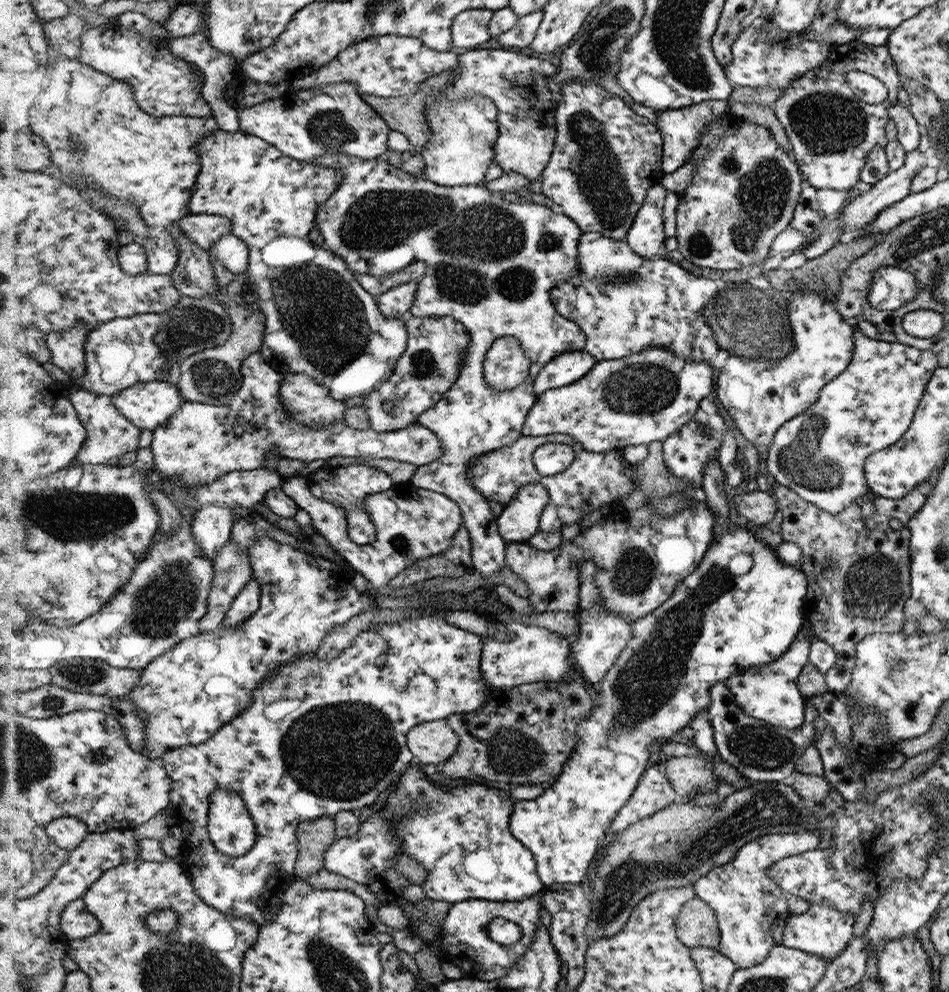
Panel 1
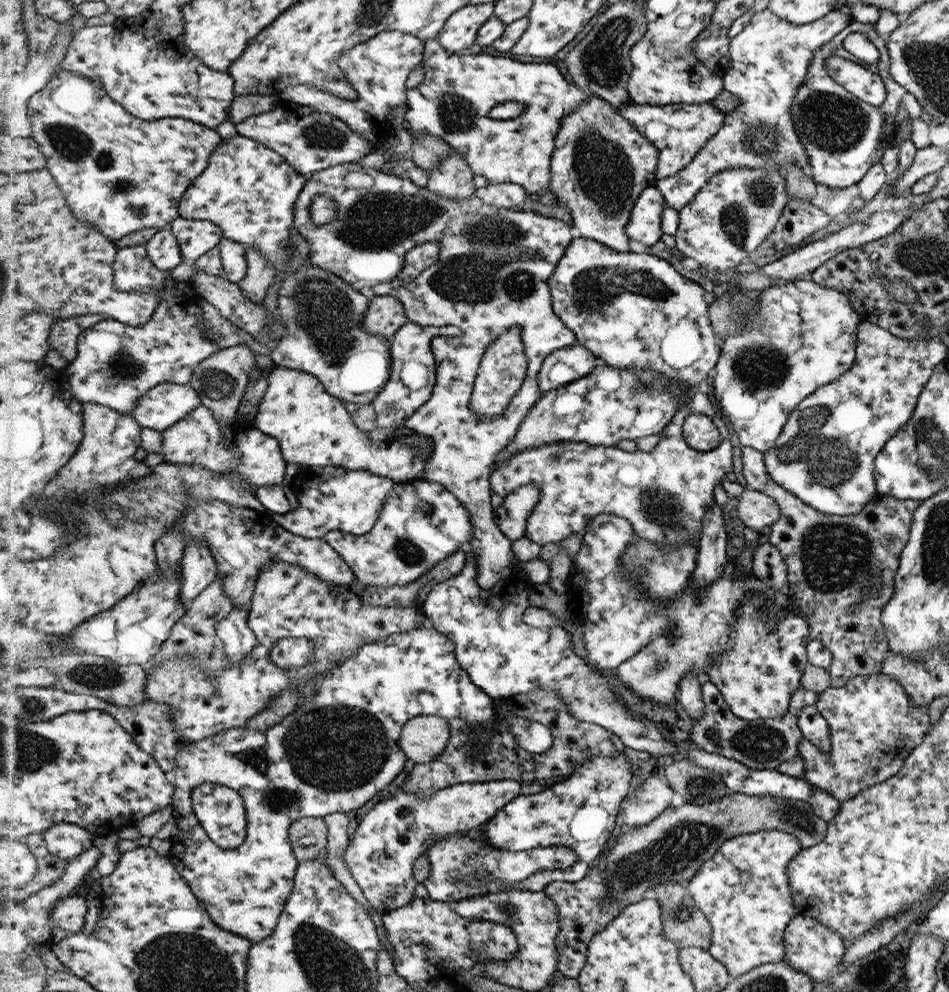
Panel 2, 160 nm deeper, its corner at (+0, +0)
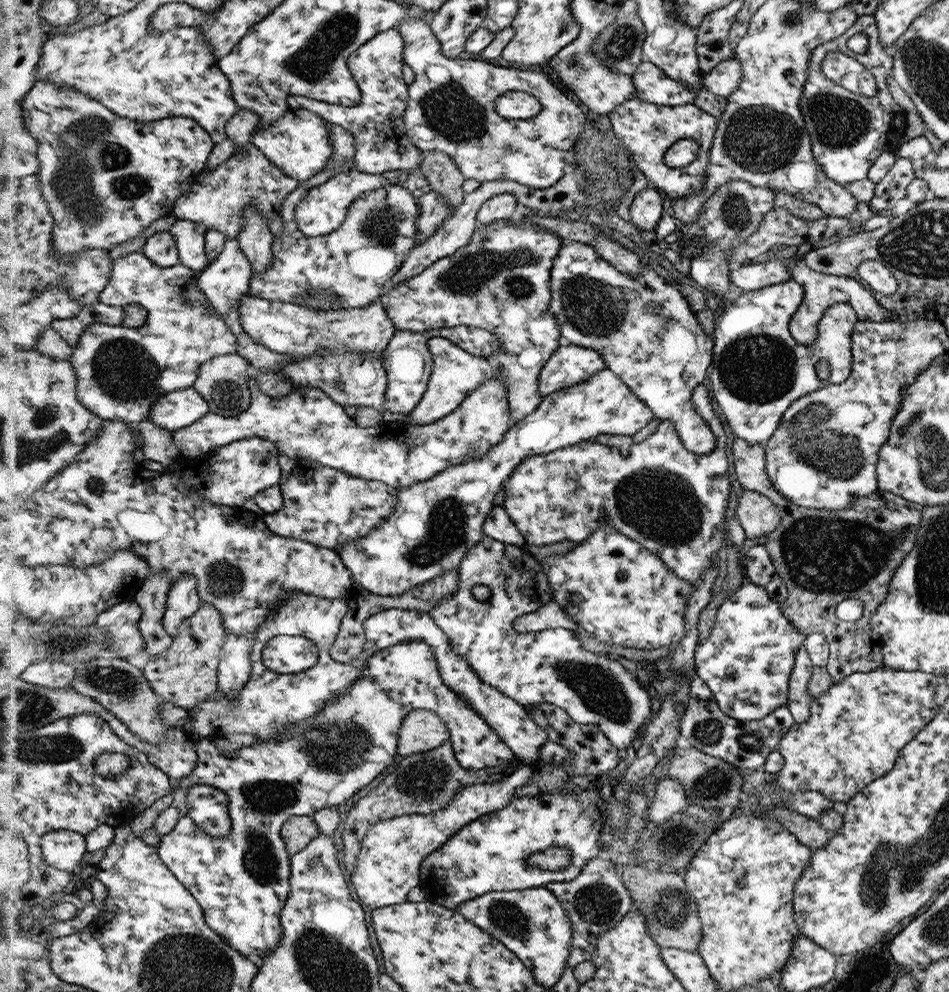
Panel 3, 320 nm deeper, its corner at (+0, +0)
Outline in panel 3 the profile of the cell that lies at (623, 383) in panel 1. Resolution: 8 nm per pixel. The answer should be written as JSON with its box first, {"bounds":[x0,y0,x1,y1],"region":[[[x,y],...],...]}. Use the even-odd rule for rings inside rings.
{"bounds":[338,368,654,596],"region":[[[608,368],[596,373],[582,384],[557,390],[556,393],[544,396],[538,408],[529,416],[514,424],[497,446],[489,450],[484,457],[476,461],[468,461],[459,465],[449,466],[437,476],[398,489],[398,505],[395,512],[378,528],[371,530],[365,537],[354,542],[345,542],[339,546],[338,554],[344,560],[345,566],[353,574],[354,584],[362,585],[366,590],[382,596],[392,596],[406,593],[428,581],[434,581],[448,571],[459,571],[461,561],[470,549],[480,544],[484,538],[483,525],[486,517],[492,512],[494,496],[500,492],[501,485],[509,480],[514,469],[527,458],[548,454],[558,449],[565,449],[582,441],[593,441],[598,436],[634,436],[654,418],[641,398],[638,398],[620,375],[614,374]]]}

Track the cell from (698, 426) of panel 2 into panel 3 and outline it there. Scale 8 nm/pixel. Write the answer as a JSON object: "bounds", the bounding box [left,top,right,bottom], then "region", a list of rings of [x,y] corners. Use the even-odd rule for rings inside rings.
{"bounds":[554,241,716,454],"region":[[[568,241],[562,246],[562,254],[554,265],[554,314],[562,322],[561,332],[564,343],[590,347],[601,354],[606,368],[620,375],[626,386],[653,410],[660,420],[670,419],[680,432],[684,445],[696,454],[708,454],[716,448],[716,435],[692,404],[692,391],[702,384],[710,371],[716,344],[700,323],[696,312],[682,296],[675,283],[668,284],[647,263],[642,263],[641,274],[626,276],[612,266],[598,253],[593,244]]]}

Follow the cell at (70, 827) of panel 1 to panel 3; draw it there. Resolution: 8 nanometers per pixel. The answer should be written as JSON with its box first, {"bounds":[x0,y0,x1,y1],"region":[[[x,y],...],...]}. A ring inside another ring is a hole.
{"bounds":[41,830,89,877],"region":[[[58,830],[45,834],[41,840],[47,861],[60,870],[67,870],[73,877],[83,867],[89,851],[88,838],[74,830]]]}

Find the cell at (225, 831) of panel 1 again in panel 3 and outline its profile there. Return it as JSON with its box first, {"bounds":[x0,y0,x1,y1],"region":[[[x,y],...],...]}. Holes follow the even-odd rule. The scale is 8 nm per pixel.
{"bounds":[188,785,233,838],"region":[[[197,785],[188,792],[189,812],[199,827],[216,838],[228,838],[233,830],[230,794],[214,786]]]}

